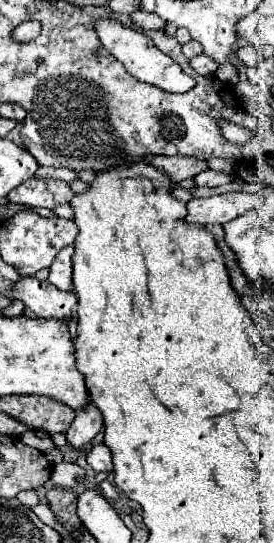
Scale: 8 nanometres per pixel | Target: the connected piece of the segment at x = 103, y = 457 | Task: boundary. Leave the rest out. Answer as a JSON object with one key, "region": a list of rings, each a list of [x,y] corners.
{"region":[[[95,445],[89,453],[87,453],[87,463],[93,467],[95,473],[113,471],[113,463],[111,463],[111,451],[105,445]]]}

